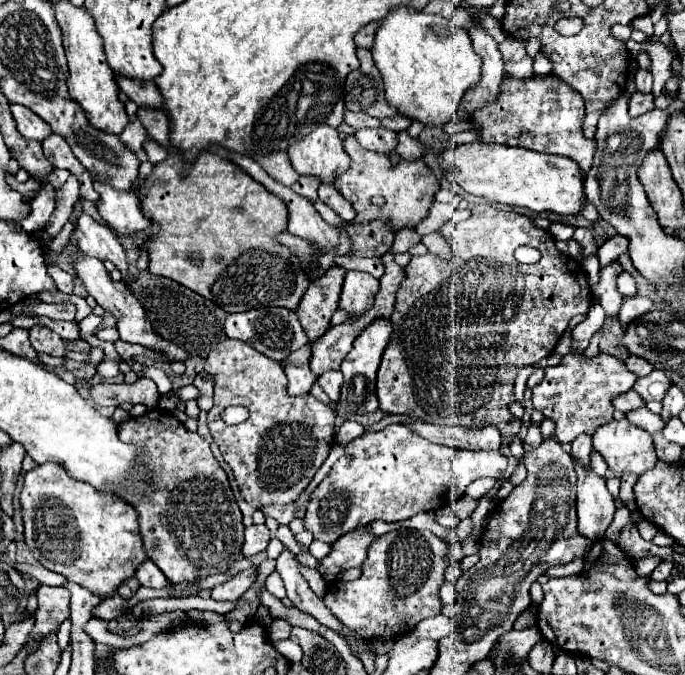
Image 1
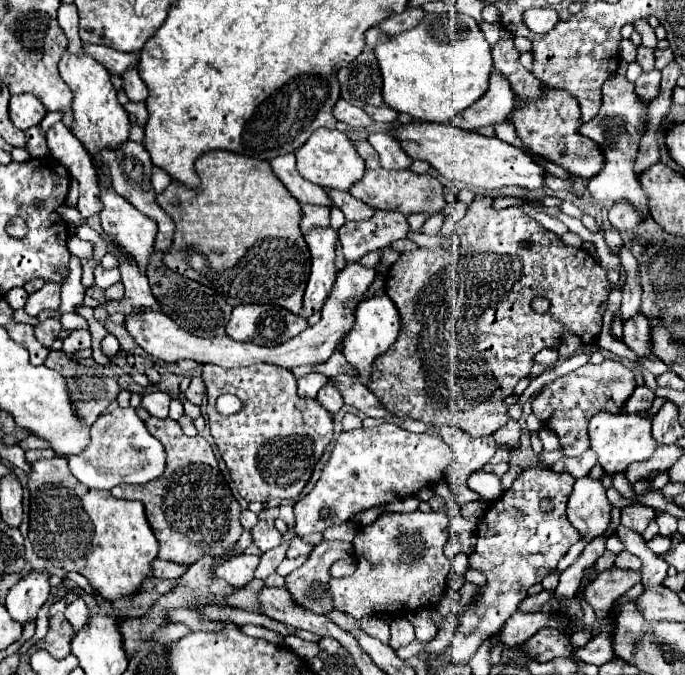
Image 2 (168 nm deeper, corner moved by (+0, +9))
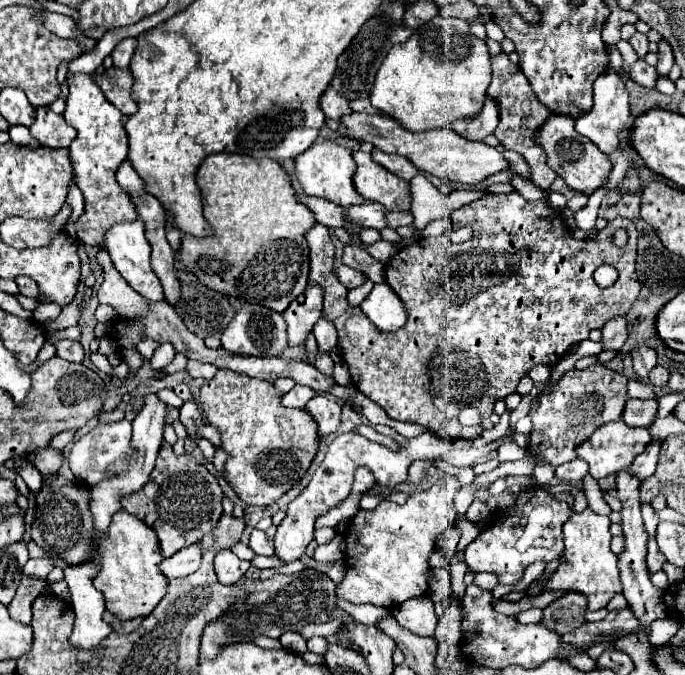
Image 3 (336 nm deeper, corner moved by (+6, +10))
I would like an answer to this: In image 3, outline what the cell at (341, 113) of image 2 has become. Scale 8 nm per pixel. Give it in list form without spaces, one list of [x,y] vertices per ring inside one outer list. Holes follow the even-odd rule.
[[[328,87],[322,97],[320,97],[320,109],[324,111],[326,117],[334,119],[334,121],[340,121],[342,115],[350,115],[352,109],[348,105],[348,99],[346,97],[340,97],[332,87]]]

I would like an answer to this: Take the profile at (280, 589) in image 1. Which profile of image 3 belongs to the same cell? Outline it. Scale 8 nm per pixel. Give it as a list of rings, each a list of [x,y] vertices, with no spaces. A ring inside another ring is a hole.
[[[336,535],[332,543],[320,545],[314,553],[316,561],[340,561],[344,559],[344,537]]]

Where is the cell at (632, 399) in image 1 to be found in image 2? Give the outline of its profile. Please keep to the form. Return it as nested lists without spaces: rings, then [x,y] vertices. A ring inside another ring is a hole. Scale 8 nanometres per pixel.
[[[638,386],[632,396],[626,400],[626,412],[628,414],[638,414],[638,412],[646,412],[650,406],[652,406],[652,400],[654,400],[654,392],[646,386]]]

